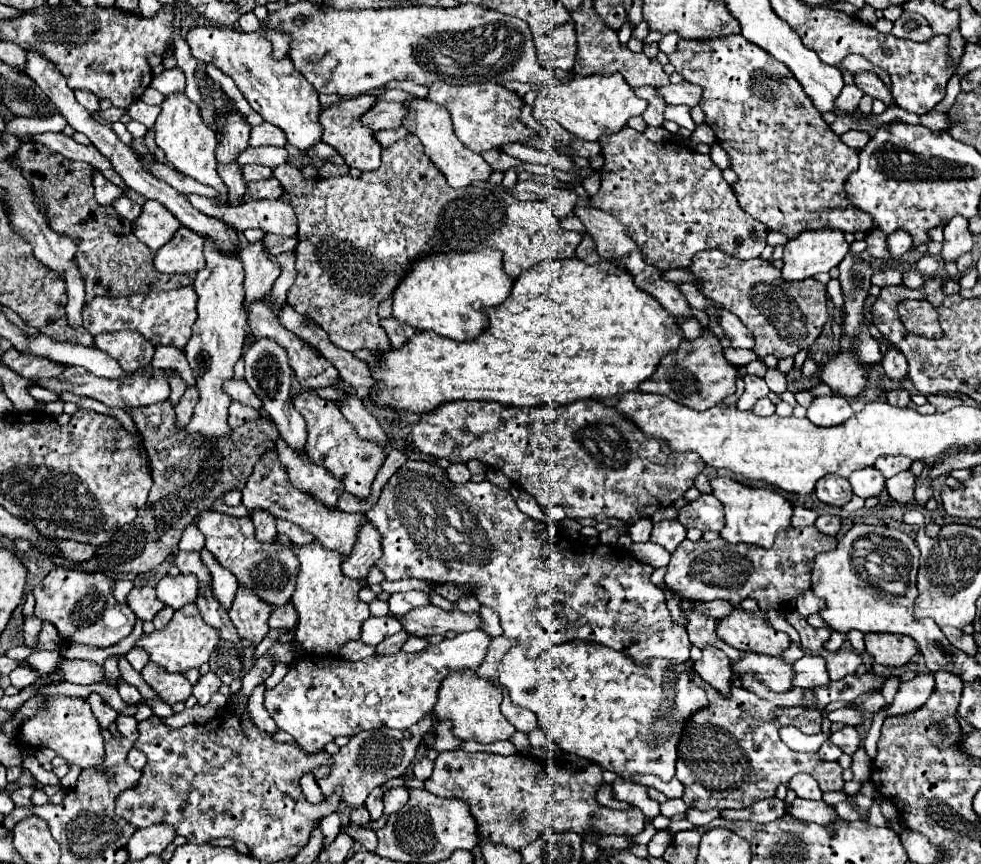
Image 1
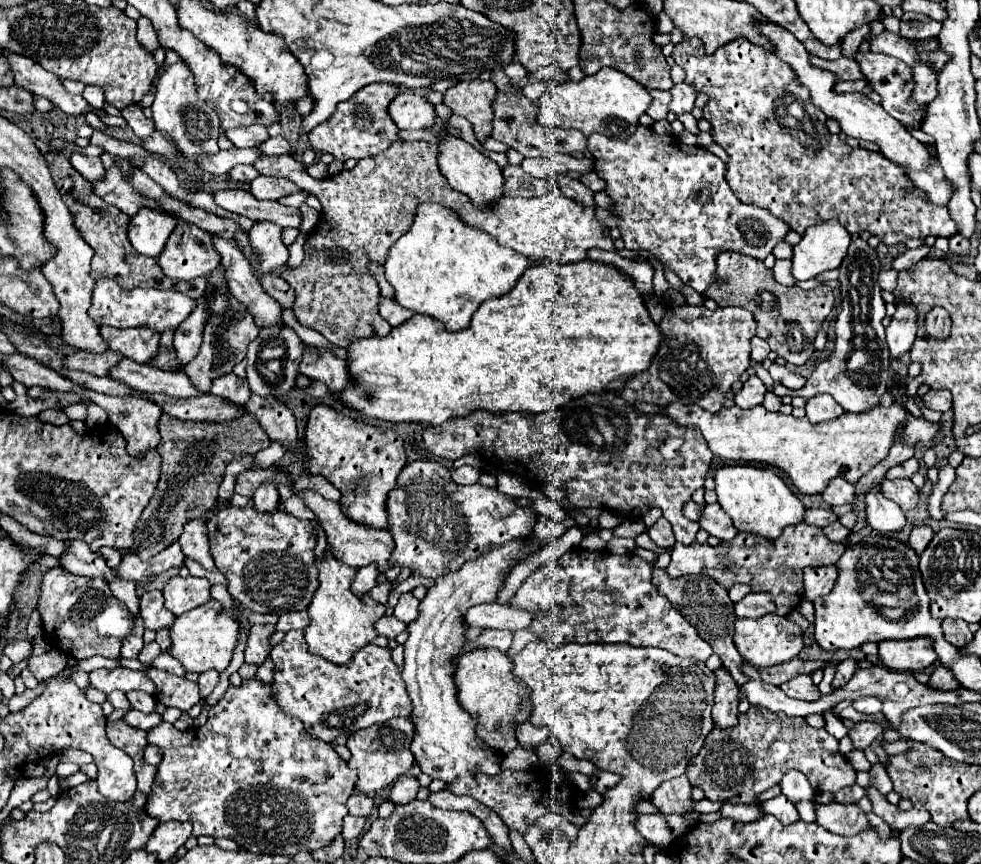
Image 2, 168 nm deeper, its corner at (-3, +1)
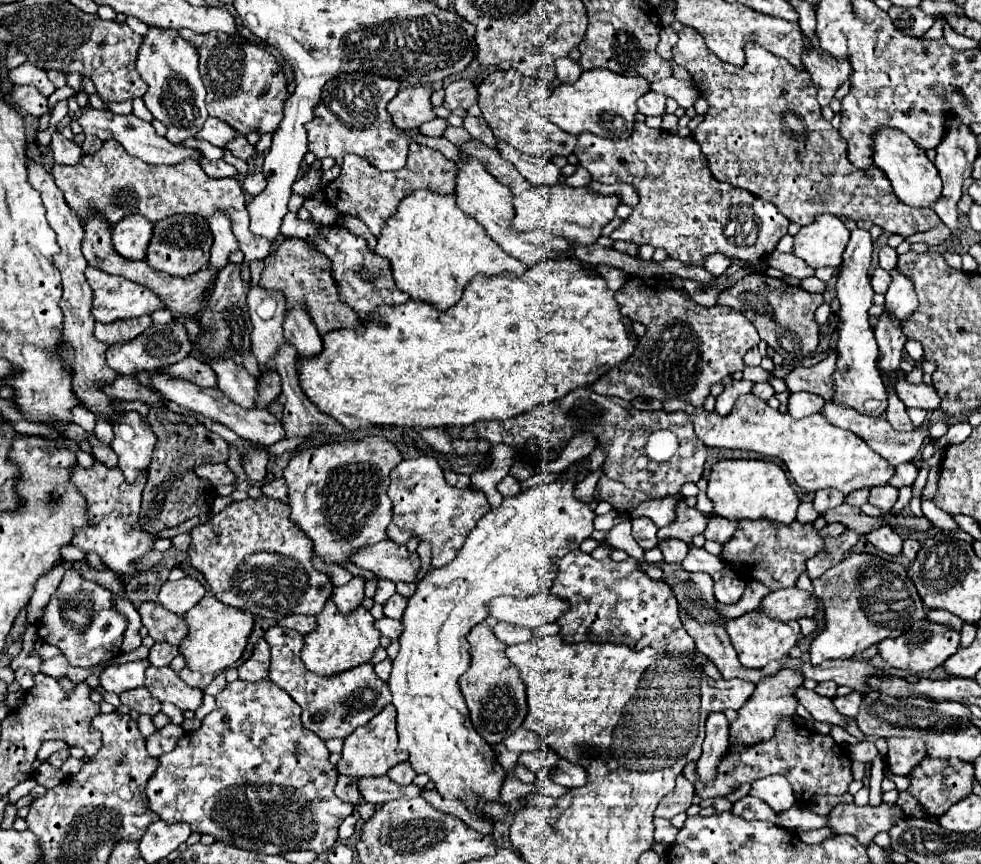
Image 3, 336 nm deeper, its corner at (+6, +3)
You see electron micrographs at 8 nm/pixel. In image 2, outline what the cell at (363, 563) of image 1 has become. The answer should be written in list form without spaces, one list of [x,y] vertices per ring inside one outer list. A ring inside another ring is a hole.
[[[368,564],[368,566],[358,568],[356,570],[356,576],[352,580],[352,592],[356,596],[366,594],[368,590],[372,590],[376,586],[376,576],[378,576],[378,568],[374,564]]]

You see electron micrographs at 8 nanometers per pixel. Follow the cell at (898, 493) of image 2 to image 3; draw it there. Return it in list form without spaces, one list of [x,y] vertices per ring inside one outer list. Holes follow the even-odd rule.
[[[879,486],[879,488],[871,488],[869,490],[869,504],[881,508],[883,512],[889,512],[893,508],[893,504],[897,502],[897,488],[893,486]]]

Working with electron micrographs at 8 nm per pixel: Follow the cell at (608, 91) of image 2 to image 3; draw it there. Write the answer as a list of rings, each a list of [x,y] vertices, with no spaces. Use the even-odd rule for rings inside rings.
[[[595,68],[583,72],[573,84],[559,84],[545,100],[545,108],[539,106],[539,110],[543,110],[547,118],[561,130],[575,136],[581,132],[591,132],[601,138],[629,138],[635,124],[637,100],[645,92],[649,92],[649,82],[641,76],[629,78],[611,70]]]

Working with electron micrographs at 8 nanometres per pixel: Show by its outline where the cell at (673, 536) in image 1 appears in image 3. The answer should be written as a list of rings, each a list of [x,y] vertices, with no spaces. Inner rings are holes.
[[[635,518],[635,520],[631,520],[631,524],[633,524],[633,538],[637,540],[637,544],[643,550],[657,546],[657,542],[659,542],[657,540],[657,526],[649,518]]]

